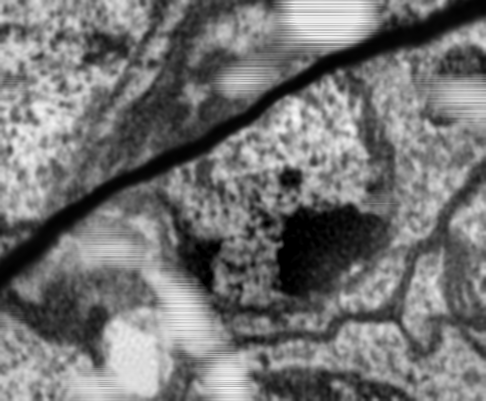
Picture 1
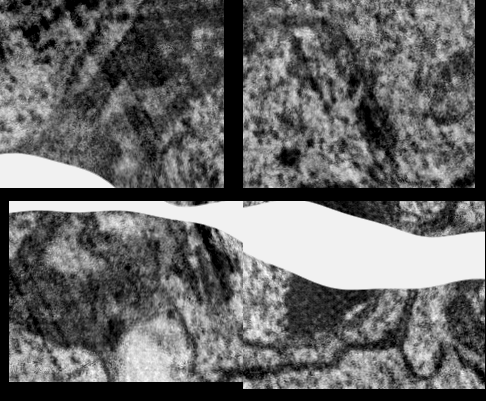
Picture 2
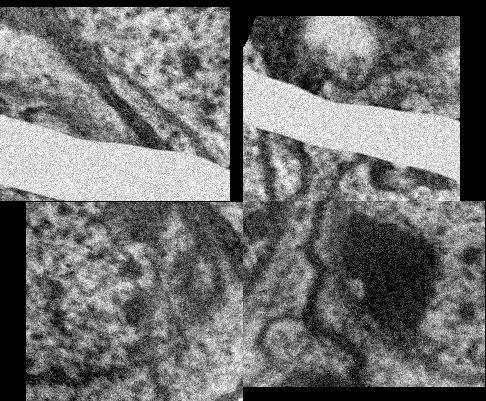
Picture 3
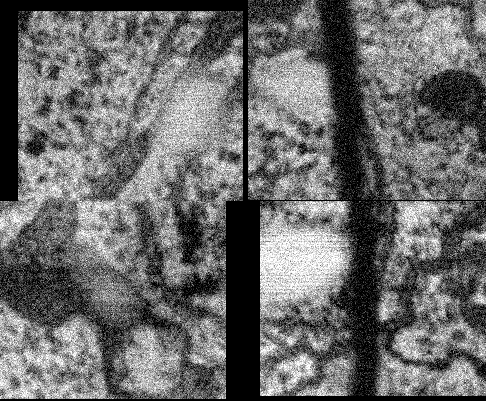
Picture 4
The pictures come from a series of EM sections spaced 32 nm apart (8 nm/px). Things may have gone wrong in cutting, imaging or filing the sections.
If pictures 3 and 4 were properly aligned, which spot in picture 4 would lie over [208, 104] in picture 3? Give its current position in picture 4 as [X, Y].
[129, 29]

